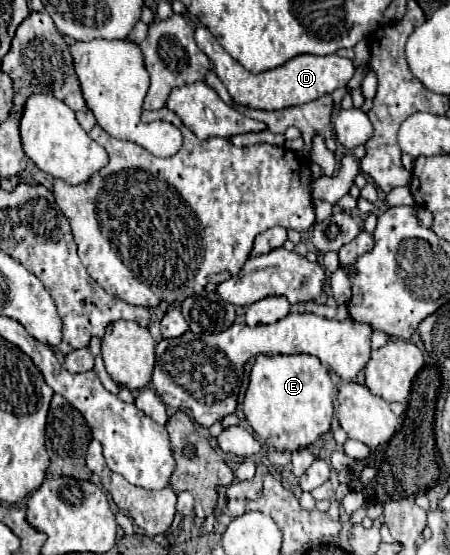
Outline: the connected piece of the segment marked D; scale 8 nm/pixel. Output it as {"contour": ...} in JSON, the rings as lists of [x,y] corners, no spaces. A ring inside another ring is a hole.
{"contour":[[[199,25],[194,32],[194,39],[203,53],[215,63],[215,73],[227,87],[229,95],[235,103],[253,107],[253,109],[265,109],[265,111],[277,111],[293,105],[303,105],[313,99],[319,99],[325,93],[333,93],[339,87],[345,87],[347,81],[353,77],[353,63],[351,59],[343,59],[337,53],[331,55],[297,55],[289,59],[287,63],[263,71],[263,73],[249,73],[239,61],[235,61],[221,43],[211,35],[211,31],[203,25]]]}

